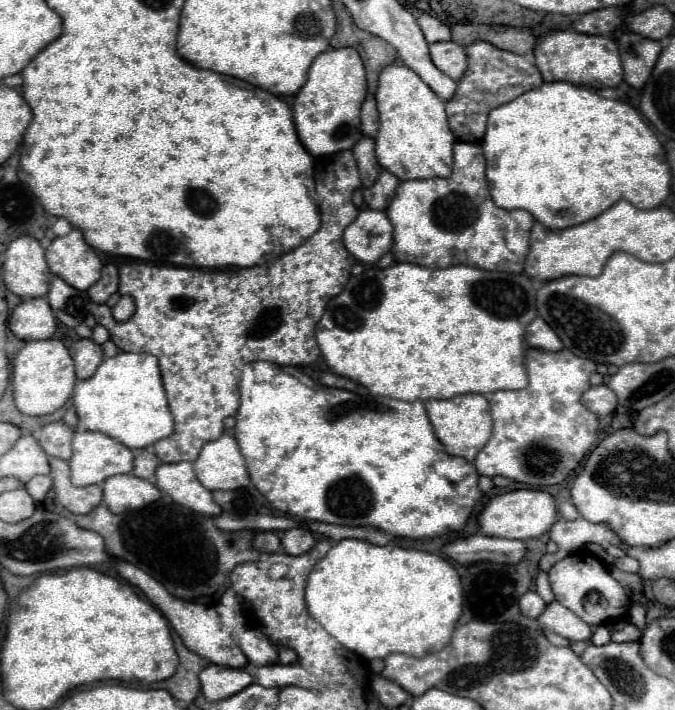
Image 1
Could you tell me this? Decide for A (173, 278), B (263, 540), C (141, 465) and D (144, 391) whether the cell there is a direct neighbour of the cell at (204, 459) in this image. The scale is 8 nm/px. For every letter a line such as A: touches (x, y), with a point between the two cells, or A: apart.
A: touches (204, 445)
B: apart
C: apart
D: apart

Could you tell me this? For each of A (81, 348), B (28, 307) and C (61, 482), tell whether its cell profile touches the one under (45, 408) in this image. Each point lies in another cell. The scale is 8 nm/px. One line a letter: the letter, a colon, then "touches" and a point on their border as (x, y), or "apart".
A: touches (73, 362)
B: touches (38, 340)
C: apart

